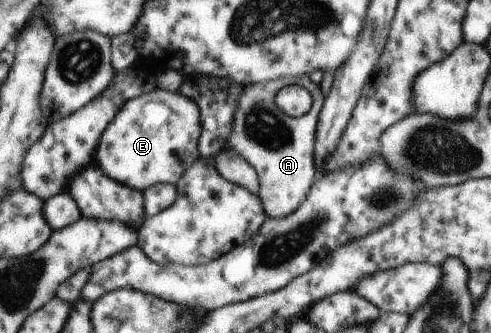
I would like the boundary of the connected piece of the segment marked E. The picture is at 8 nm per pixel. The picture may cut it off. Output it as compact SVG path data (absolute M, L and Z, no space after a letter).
M156 88L121 106L112 122L101 134L94 154L94 163L108 178L137 191L144 192L148 187L158 183L176 185L184 171L187 171L201 156L198 150L201 128L198 105L191 98L185 97L180 92L173 93Z

